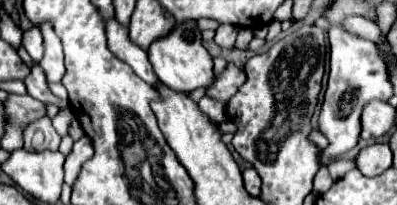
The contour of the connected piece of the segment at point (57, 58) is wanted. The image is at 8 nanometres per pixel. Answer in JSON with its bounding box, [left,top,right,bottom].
[40,23,66,83]

